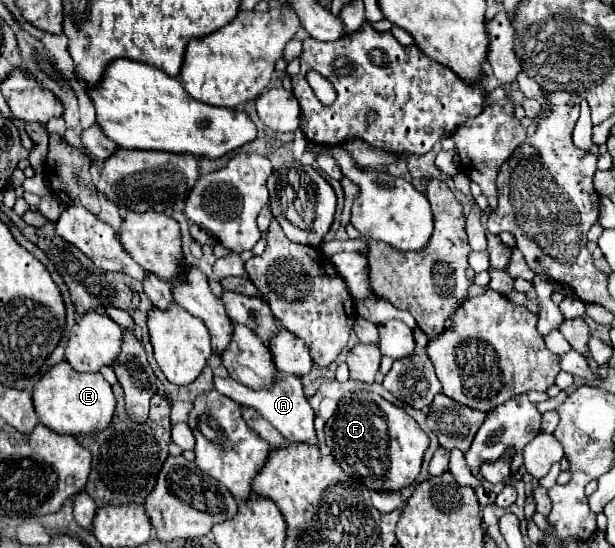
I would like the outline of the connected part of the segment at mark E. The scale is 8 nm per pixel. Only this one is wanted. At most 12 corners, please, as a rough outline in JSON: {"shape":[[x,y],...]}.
{"shape":[[69,363],[33,385],[39,423],[65,433],[103,431],[111,385]]}

